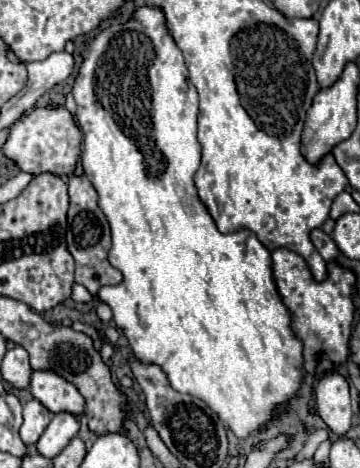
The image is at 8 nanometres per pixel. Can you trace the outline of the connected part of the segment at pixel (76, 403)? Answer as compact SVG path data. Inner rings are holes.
M48 369L32 371L30 393L52 413L68 411L80 417L84 411L84 397L80 395L80 391L54 371Z

